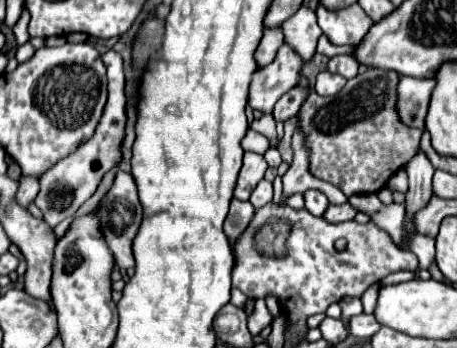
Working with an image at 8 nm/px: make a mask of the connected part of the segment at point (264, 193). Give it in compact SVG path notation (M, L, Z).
M261 179L261 181L257 183L257 187L253 189L249 201L253 203L255 209L259 209L259 207L267 205L267 203L271 201L271 197L273 197L273 185L271 185L267 179Z

